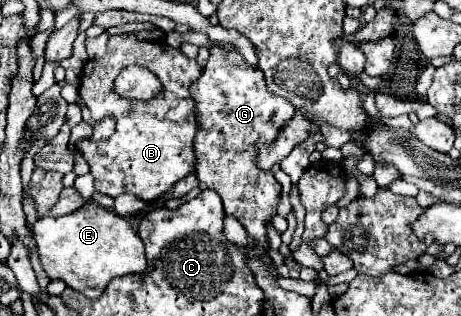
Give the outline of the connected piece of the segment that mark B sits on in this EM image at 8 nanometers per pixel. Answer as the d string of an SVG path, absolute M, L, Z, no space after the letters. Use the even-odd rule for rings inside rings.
M133 34L111 36L107 48L109 52L105 58L87 60L79 94L91 110L93 118L113 114L117 118L117 128L111 138L101 142L81 138L77 140L77 148L91 168L97 192L111 198L129 192L143 202L153 202L169 194L175 182L183 180L195 170L193 140L197 132L197 122L193 98L189 96L189 86L199 78L201 68L197 60L189 60L179 50L167 44L137 40ZM129 64L139 64L151 70L161 80L163 90L157 98L141 102L121 98L113 92L113 80Z

